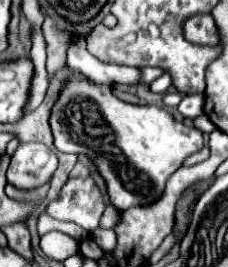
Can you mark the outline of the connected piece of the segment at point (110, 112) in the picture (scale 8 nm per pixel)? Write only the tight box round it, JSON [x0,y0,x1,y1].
[50,73,204,211]

